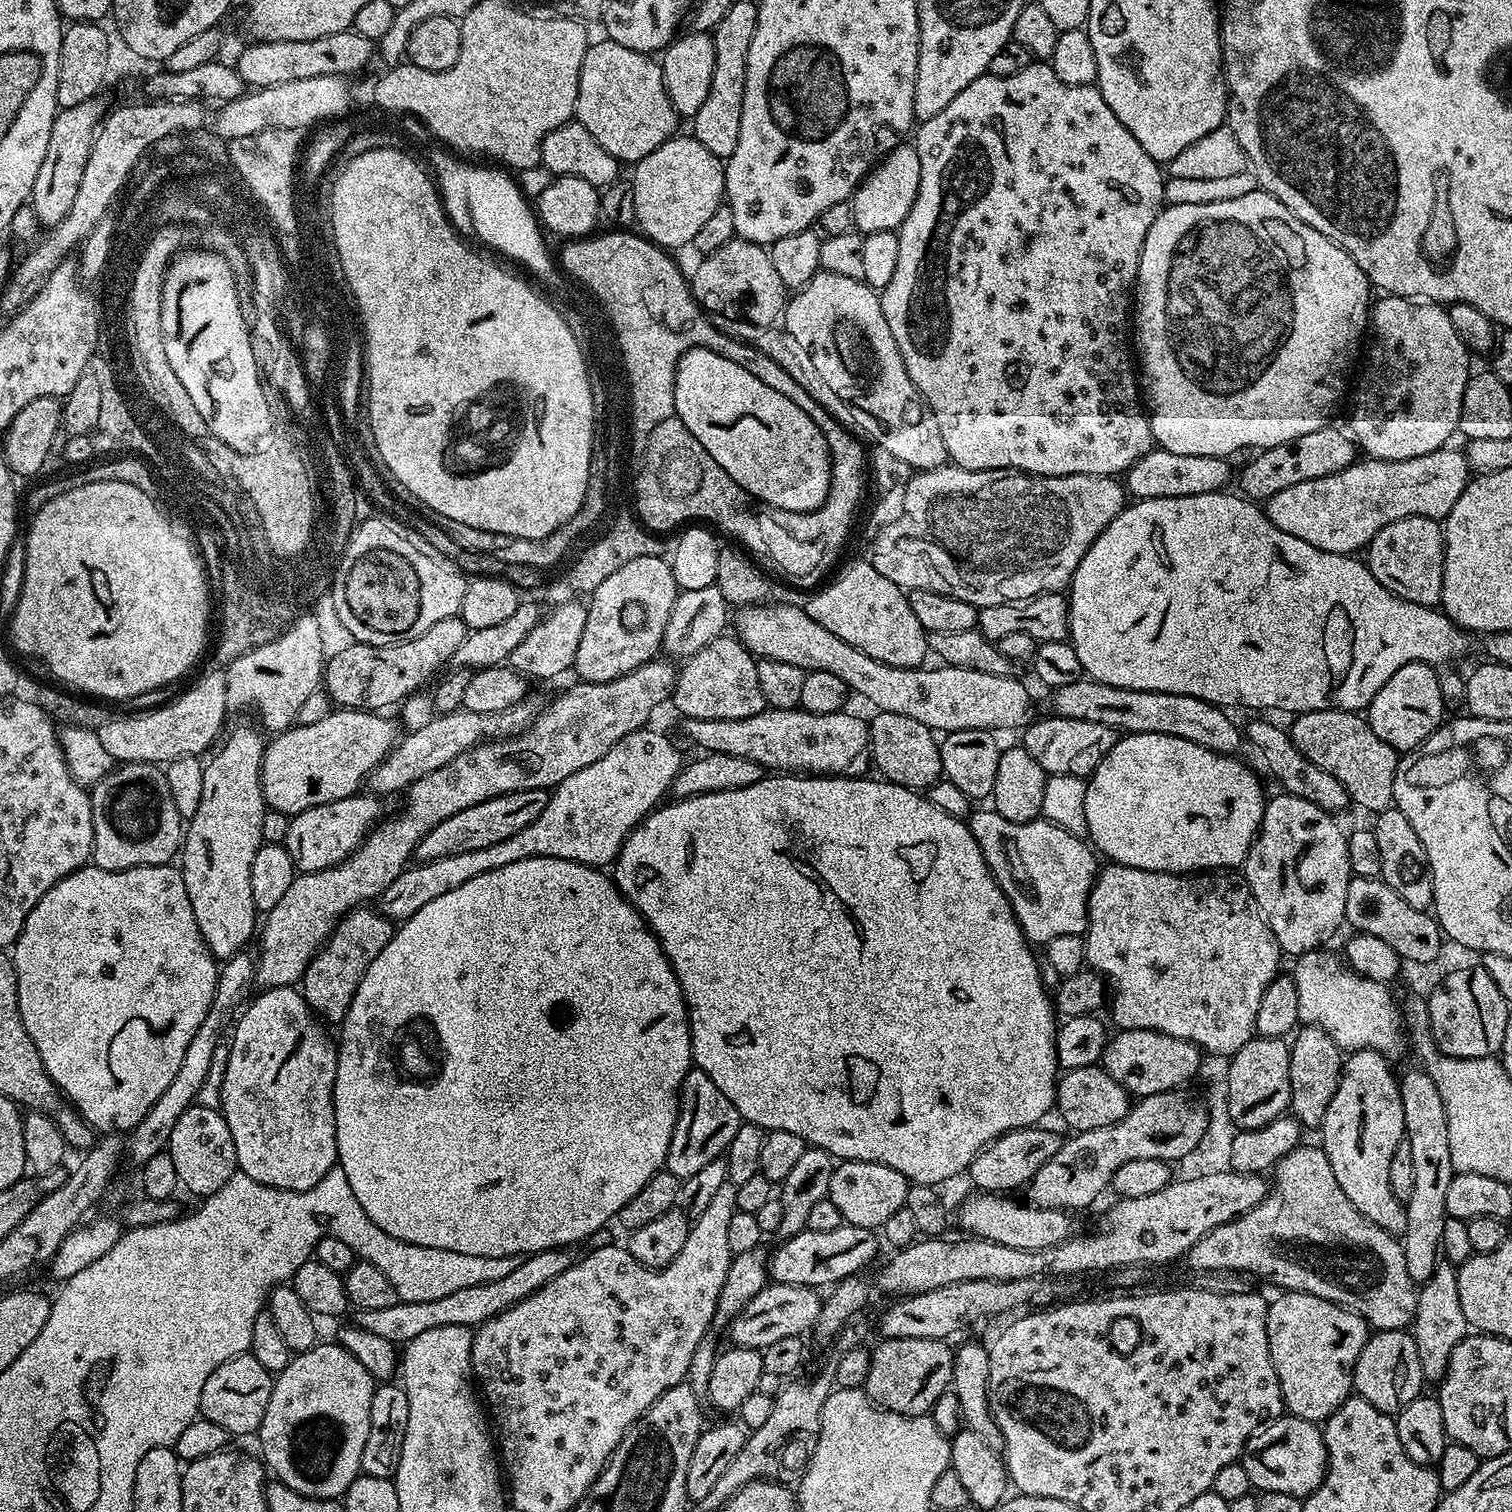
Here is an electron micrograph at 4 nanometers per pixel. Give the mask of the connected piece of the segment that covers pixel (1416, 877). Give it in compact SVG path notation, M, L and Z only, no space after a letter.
M1391 807L1384 812L1375 813L1376 824L1371 825L1374 838L1378 838L1378 850L1382 853L1382 870L1379 879L1385 880L1390 890L1396 891L1414 910L1428 910L1433 907L1434 874L1430 866L1430 858L1426 858L1426 846L1422 846L1422 838L1414 834L1414 826L1406 819L1402 810Z

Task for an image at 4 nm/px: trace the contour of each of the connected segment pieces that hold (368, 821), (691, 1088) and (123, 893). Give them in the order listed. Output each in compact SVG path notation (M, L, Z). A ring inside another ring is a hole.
M357 794L347 796L344 800L326 802L310 810L302 810L292 817L290 831L284 839L284 849L290 854L297 873L317 872L332 868L340 861L346 860L357 848L370 829L381 819L380 804L375 795Z
M689 1068L680 1087L680 1113L670 1138L670 1150L664 1159L667 1172L685 1180L690 1178L690 1174L698 1174L702 1166L721 1159L727 1153L734 1134L738 1134L741 1123L738 1110L734 1110L734 1102L730 1102L730 1098L726 1098L710 1078L706 1078L701 1068Z
M159 864L127 868L117 872L85 866L76 872L71 872L54 886L50 886L50 890L42 894L38 906L30 910L10 955L12 965L16 968L18 1010L26 1026L26 1034L30 1034L42 1058L42 1066L60 1095L97 1133L131 1132L134 1126L138 1126L138 1122L142 1122L142 1118L148 1116L154 1102L162 1098L162 1090L166 1090L166 1086L174 1082L174 1074L178 1074L178 1066L182 1066L182 1054L186 1054L190 1038L194 1038L198 1026L202 1026L216 993L218 960L206 946L202 930L198 930L198 922L194 918L194 906L190 906L190 894L186 894L183 871L172 864Z

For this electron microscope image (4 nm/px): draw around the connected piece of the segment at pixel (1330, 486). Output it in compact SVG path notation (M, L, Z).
M1445 446L1425 456L1405 460L1360 458L1333 476L1298 482L1298 486L1286 486L1286 490L1278 490L1278 494L1266 501L1268 517L1278 530L1286 530L1286 534L1294 534L1294 538L1302 538L1302 542L1310 542L1310 546L1318 546L1318 550L1339 556L1359 553L1359 548L1360 551L1367 549L1382 526L1390 526L1390 522L1398 522L1402 518L1425 516L1443 522L1450 510L1454 510L1454 502L1458 502L1470 479L1467 455L1452 447Z

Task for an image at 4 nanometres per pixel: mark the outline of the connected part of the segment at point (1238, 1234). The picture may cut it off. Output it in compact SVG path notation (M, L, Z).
M1301 1146L1291 1148L1289 1152L1285 1152L1284 1155L1277 1160L1274 1175L1276 1175L1276 1181L1271 1181L1268 1195L1264 1197L1264 1201L1261 1202L1261 1204L1254 1206L1246 1214L1235 1216L1230 1222L1226 1222L1214 1230L1210 1230L1189 1249L1186 1253L1186 1261L1188 1260L1189 1266L1193 1268L1191 1271L1196 1274L1202 1272L1238 1272L1247 1274L1252 1278L1257 1276L1260 1280L1269 1280L1270 1283L1277 1284L1280 1290L1309 1292L1323 1300L1340 1304L1352 1312L1357 1312L1369 1326L1381 1332L1389 1332L1395 1328L1401 1330L1407 1329L1409 1325L1411 1325L1412 1319L1416 1317L1418 1288L1410 1278L1410 1270L1406 1270L1404 1245L1397 1237L1390 1235L1386 1230L1374 1226L1374 1222L1370 1222L1370 1218L1362 1215L1354 1206L1354 1202L1350 1202L1350 1198L1346 1198L1345 1192L1338 1186L1338 1178L1334 1178L1334 1170L1330 1170L1330 1162L1326 1158L1323 1147L1316 1146L1316 1148L1307 1148L1307 1146Z

